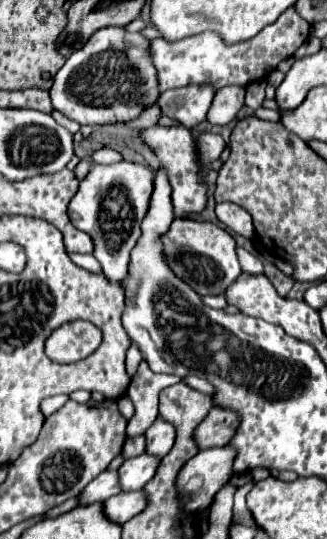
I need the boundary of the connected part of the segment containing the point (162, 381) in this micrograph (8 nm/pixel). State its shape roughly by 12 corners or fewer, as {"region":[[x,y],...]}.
{"region":[[140,361],[128,385],[136,413],[126,435],[142,435],[158,415],[158,395],[178,383]]}

